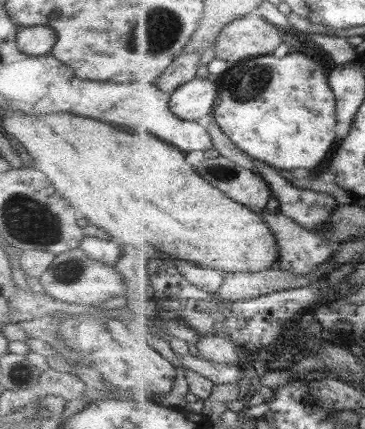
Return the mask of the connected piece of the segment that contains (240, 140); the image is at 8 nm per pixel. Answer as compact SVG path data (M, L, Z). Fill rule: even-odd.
M299 52L287 53L283 58L277 58L277 56L255 56L241 60L237 62L233 68L230 68L226 73L218 77L218 84L221 93L221 104L214 110L213 119L221 127L221 130L229 136L229 138L241 149L244 150L249 156L261 160L274 166L277 169L293 170L293 168L305 168L312 172L312 169L317 170L317 166L321 166L333 152L335 144L337 144L337 100L335 100L336 94L331 90L329 82L327 82L327 74L325 74L325 68L311 56L305 56Z

